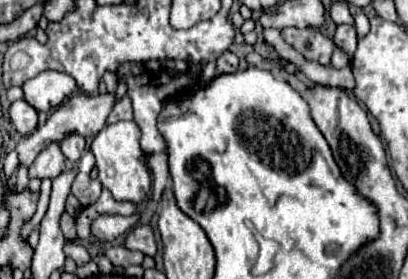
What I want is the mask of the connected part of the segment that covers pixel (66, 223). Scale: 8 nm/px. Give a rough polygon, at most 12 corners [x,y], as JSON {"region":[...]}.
{"region":[[61,216],[61,230],[67,240],[75,240],[75,218]]}

